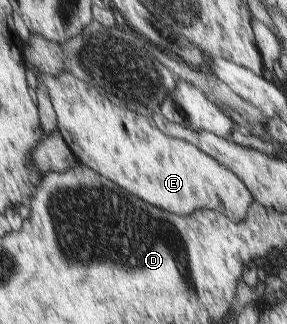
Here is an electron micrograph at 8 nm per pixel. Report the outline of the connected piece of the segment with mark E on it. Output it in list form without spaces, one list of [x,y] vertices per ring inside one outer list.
[[[38,71],[36,75],[48,84],[60,131],[84,165],[107,175],[128,192],[172,210],[174,214],[190,216],[199,210],[210,209],[227,214],[236,224],[246,220],[252,195],[242,180],[219,159],[186,138],[166,134],[155,123],[155,117],[121,107],[75,74],[64,71],[60,76],[52,76]]]

